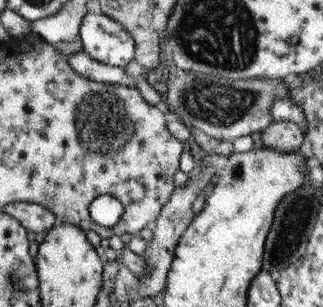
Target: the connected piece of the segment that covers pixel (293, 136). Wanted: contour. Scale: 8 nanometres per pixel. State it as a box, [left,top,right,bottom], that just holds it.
[262,121,307,152]

